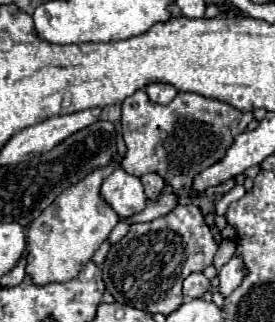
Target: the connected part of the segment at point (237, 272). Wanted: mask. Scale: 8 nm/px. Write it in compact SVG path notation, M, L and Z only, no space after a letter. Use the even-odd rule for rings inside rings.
M232 256L230 262L224 264L222 270L218 272L218 280L220 280L220 284L218 284L218 292L220 292L224 298L230 296L232 290L236 290L236 288L240 286L242 278L244 278L244 264L242 264L240 258Z

